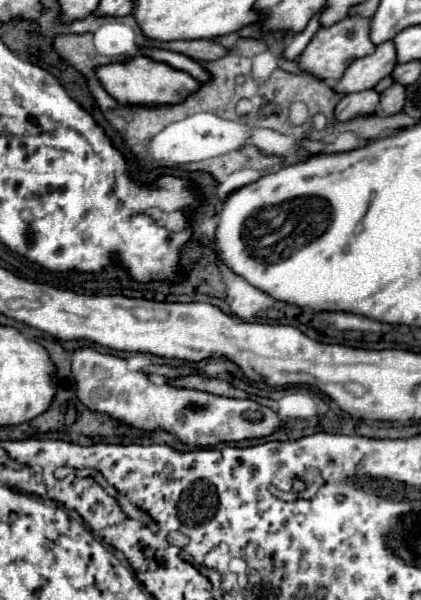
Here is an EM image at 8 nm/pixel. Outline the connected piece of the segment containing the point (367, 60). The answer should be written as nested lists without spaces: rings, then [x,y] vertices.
[[[392,40],[382,42],[378,44],[374,54],[354,60],[348,66],[346,74],[336,82],[334,90],[342,94],[350,94],[350,92],[362,92],[362,90],[374,88],[384,76],[392,74],[396,64],[398,60],[396,60],[394,42]]]

